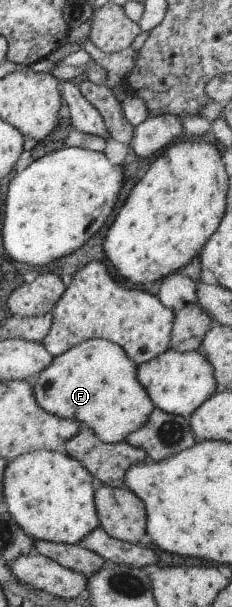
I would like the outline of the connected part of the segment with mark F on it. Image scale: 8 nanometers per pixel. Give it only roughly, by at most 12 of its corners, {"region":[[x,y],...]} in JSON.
{"region":[[105,339],[52,356],[34,402],[124,441],[155,408]]}

